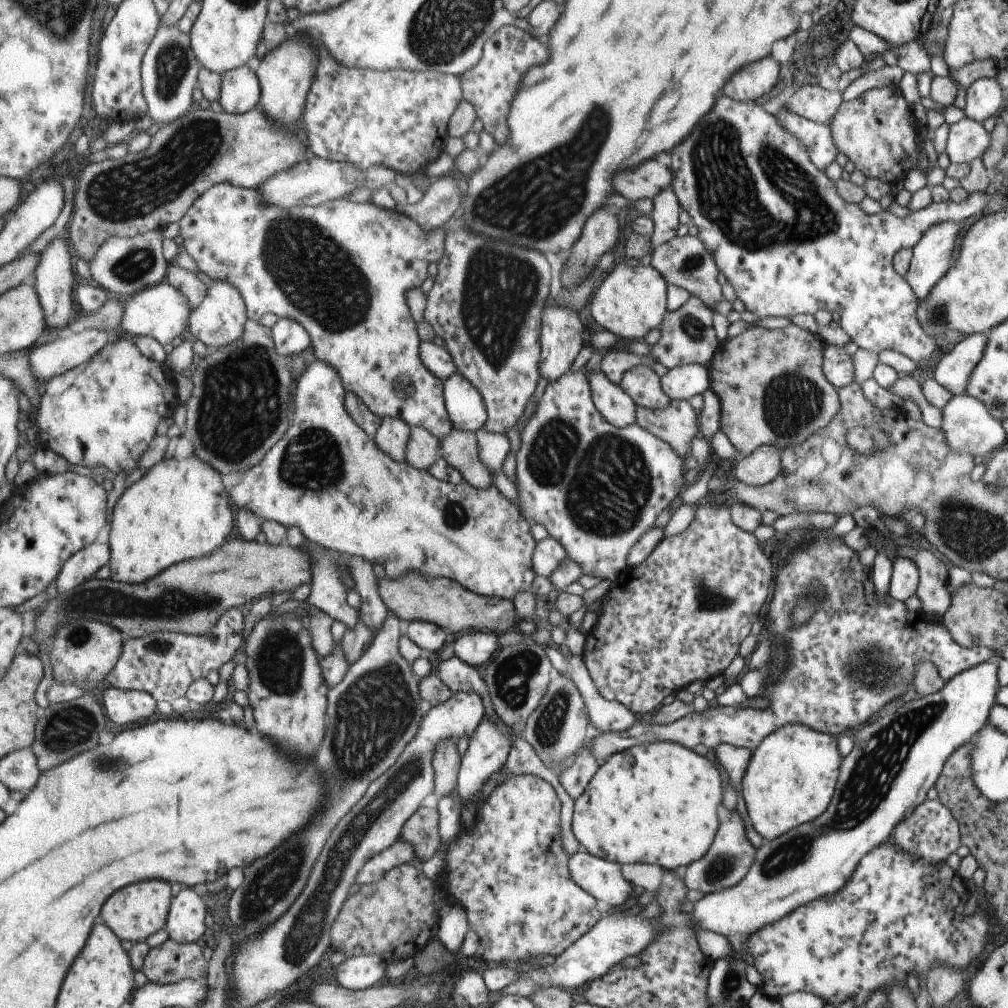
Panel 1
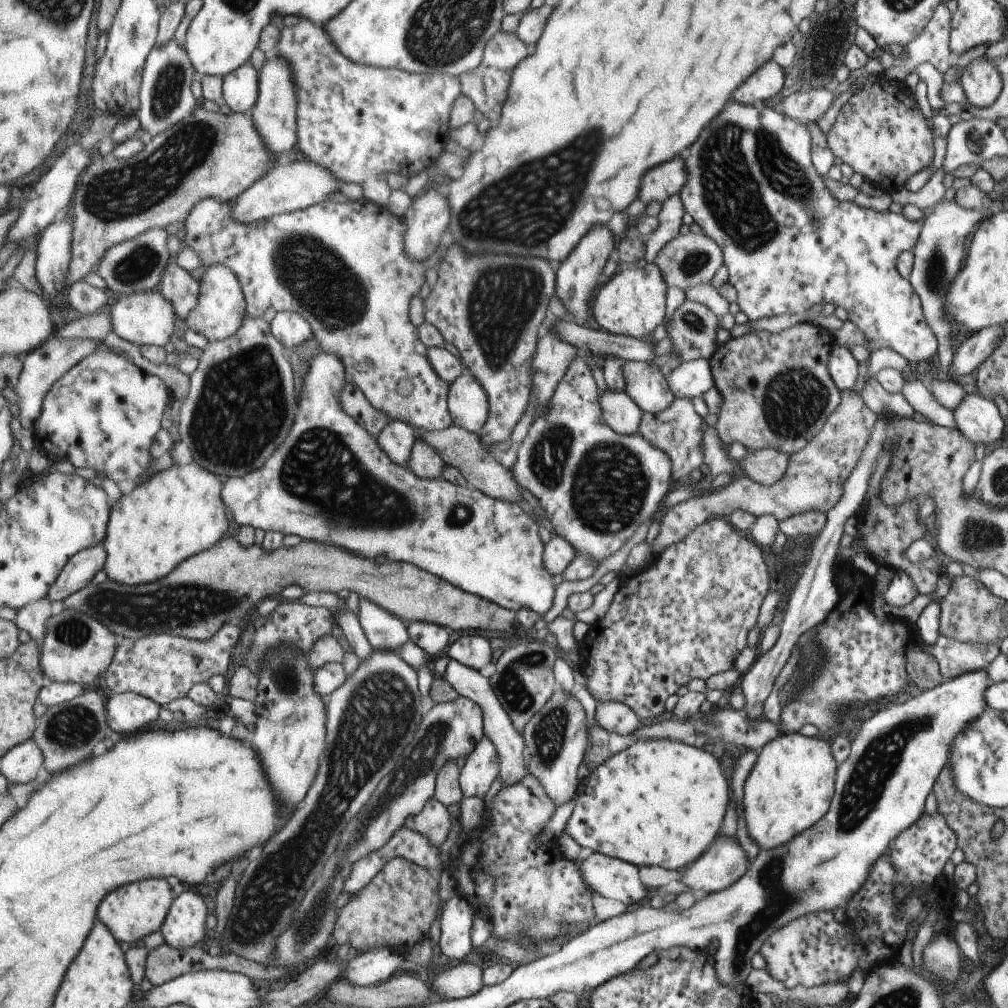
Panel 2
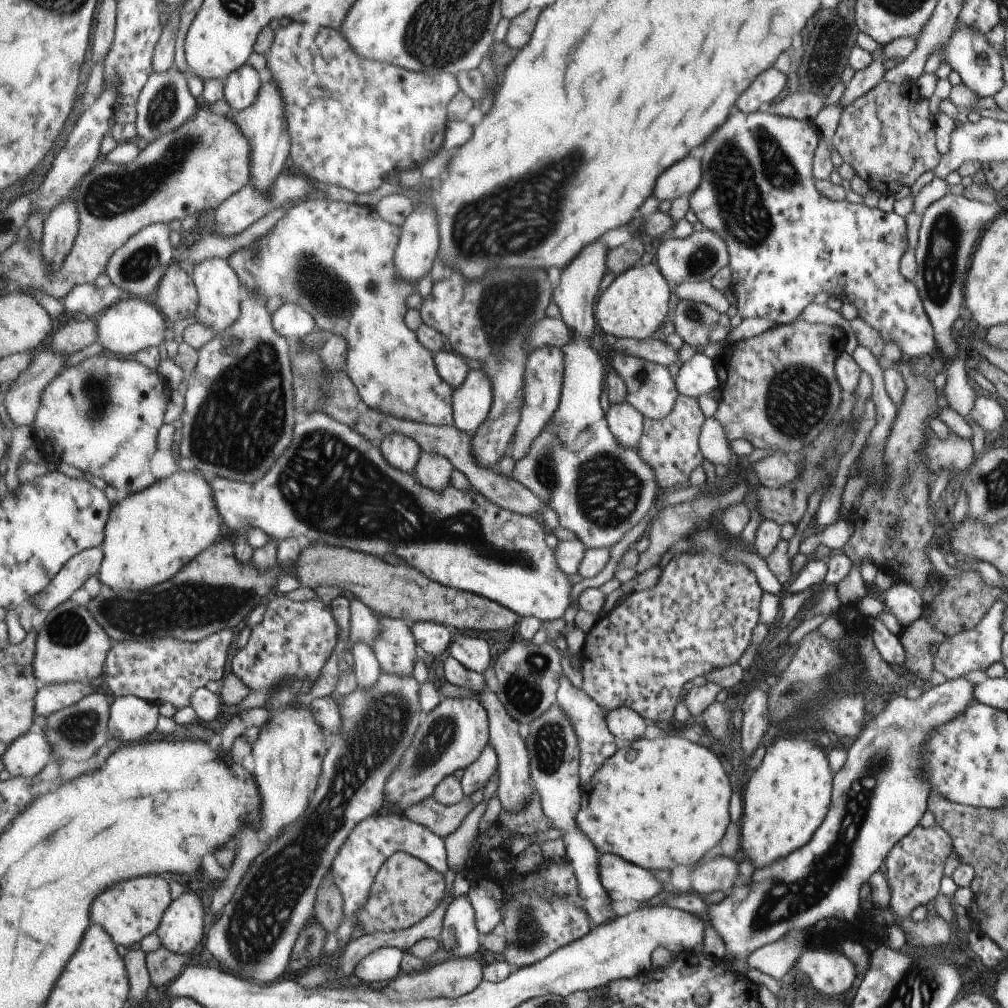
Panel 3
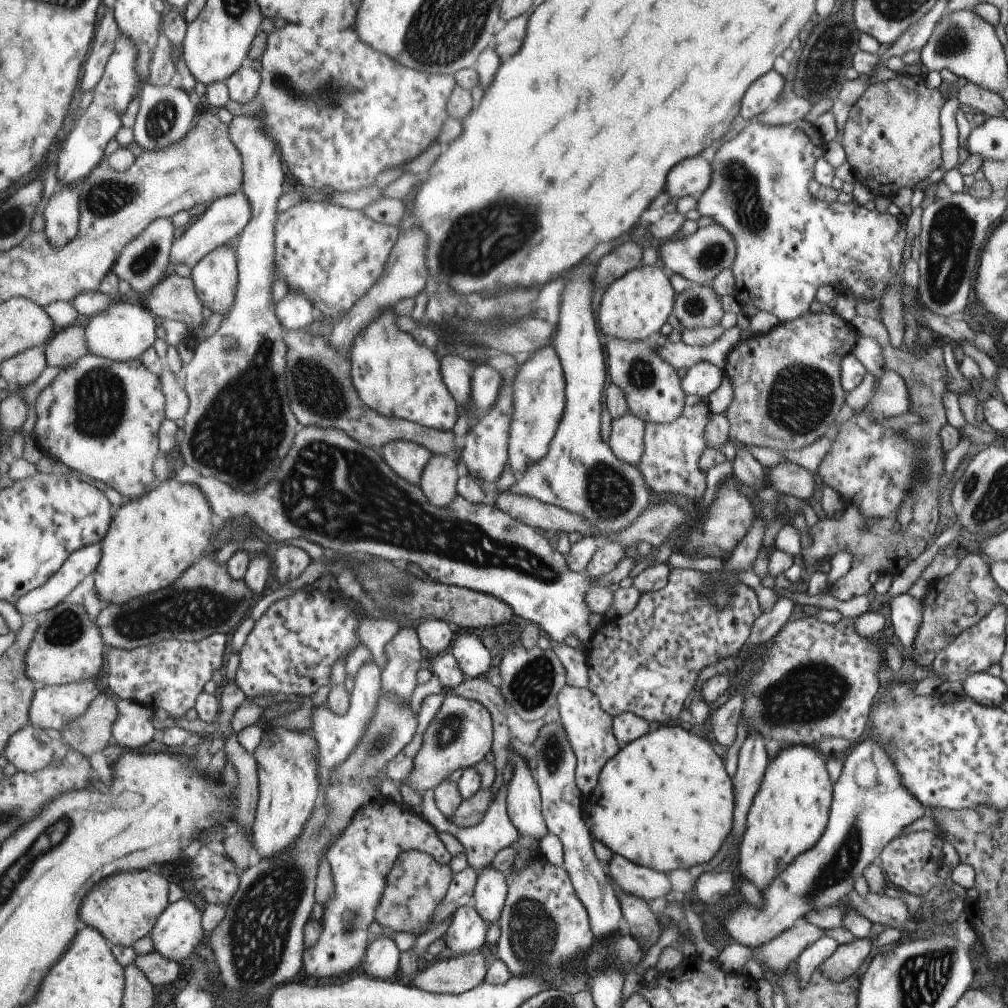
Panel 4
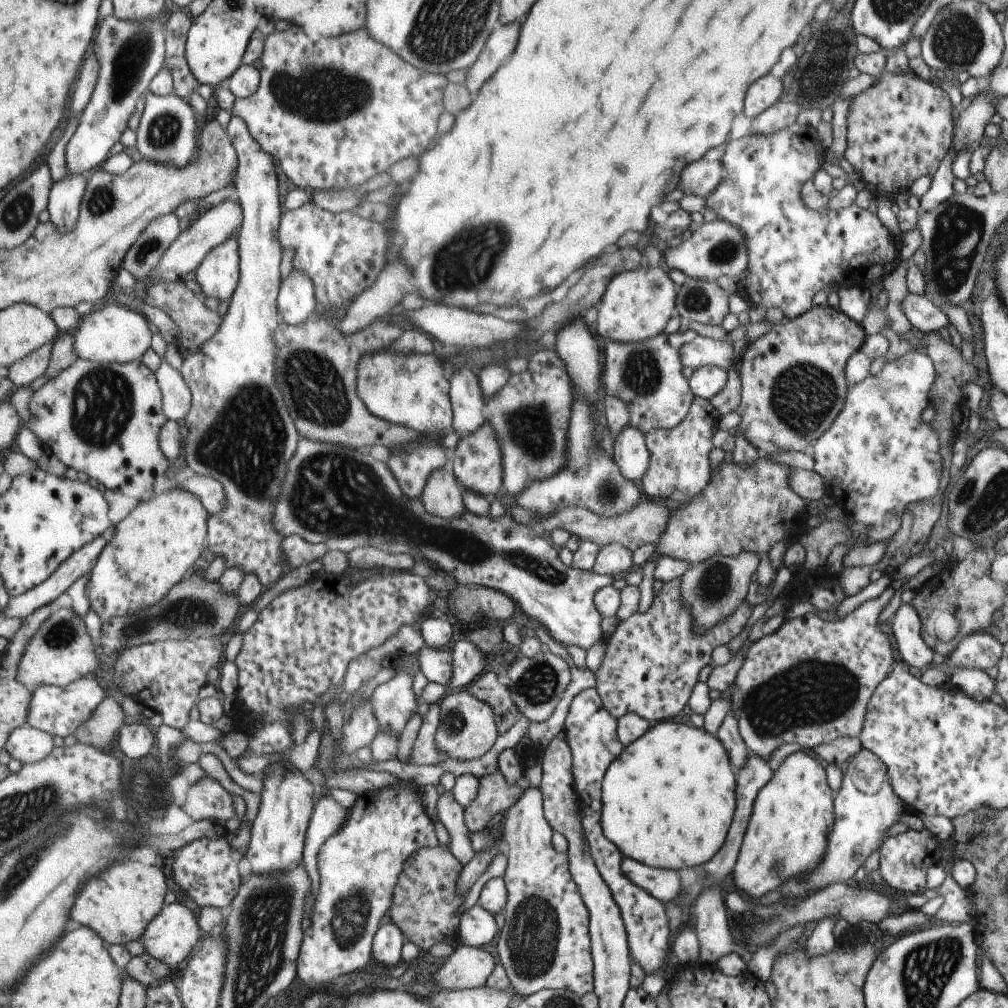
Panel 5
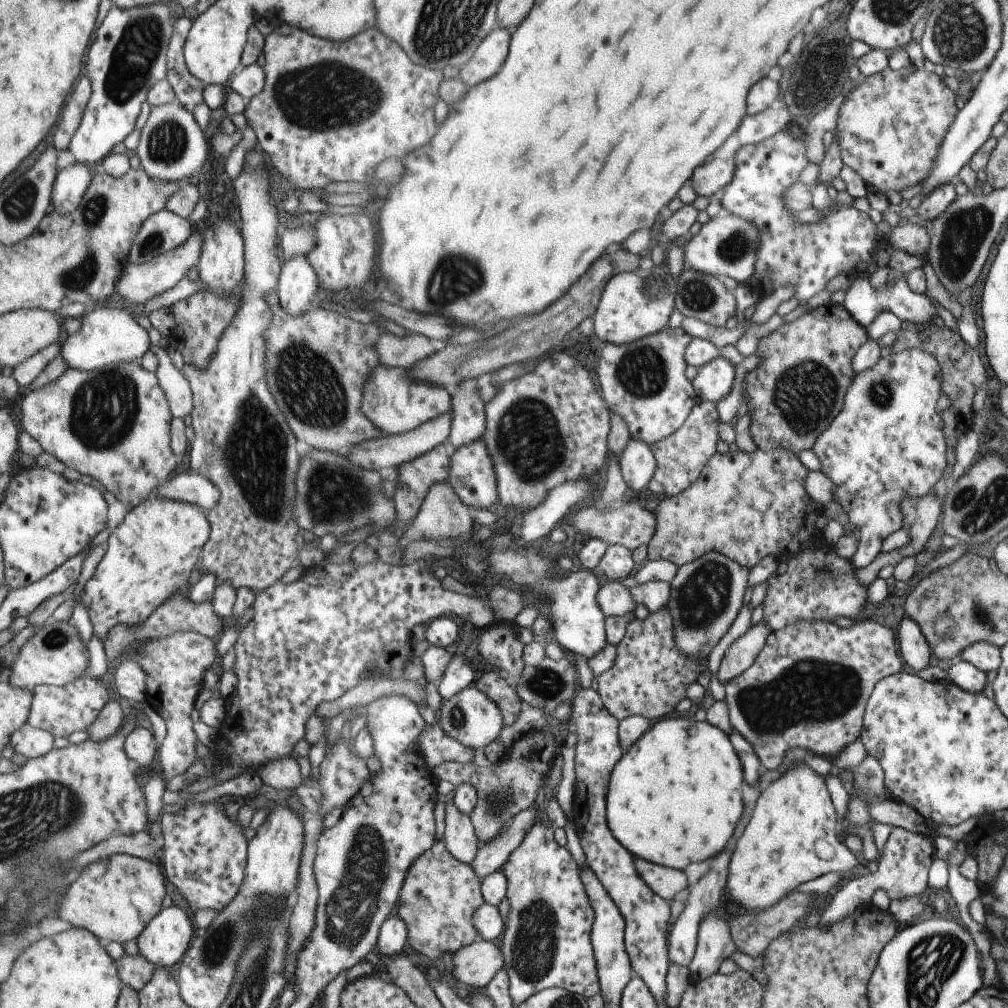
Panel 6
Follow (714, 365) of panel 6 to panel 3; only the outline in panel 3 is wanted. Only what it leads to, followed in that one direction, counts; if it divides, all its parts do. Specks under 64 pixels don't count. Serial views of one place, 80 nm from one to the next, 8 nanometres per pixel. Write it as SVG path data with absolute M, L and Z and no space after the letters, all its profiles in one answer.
M695 353L678 367L679 370L673 378L678 395L697 399L719 388L719 380L711 356Z

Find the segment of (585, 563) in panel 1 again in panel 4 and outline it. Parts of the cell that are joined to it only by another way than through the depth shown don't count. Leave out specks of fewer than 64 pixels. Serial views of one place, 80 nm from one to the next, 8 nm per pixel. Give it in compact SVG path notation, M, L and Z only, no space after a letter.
M585 262L567 272L567 280L563 280L555 338L550 346L558 354L565 370L565 410L547 456L541 458L539 464L533 464L527 476L518 478L517 484L510 489L515 494L579 514L581 518L585 516L587 524L595 530L615 534L627 528L653 498L638 468L615 458L607 442L599 436L599 412L601 394L604 394L606 386L606 369L591 316L593 272L595 262Z

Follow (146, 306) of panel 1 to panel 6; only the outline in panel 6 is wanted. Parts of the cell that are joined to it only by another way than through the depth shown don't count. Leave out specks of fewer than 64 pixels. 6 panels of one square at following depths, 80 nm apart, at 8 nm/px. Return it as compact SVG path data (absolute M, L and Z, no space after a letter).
M97 308L82 318L81 330L66 335L61 343L61 356L71 370L81 372L105 369L111 365L140 362L151 348L149 332L137 322L137 318L125 308Z

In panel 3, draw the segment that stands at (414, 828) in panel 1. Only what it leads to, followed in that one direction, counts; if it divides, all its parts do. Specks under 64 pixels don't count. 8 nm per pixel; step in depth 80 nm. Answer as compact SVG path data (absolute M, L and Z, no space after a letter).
M429 796L421 804L407 808L402 814L407 820L430 828L444 839L461 826L461 822L473 808L473 802L469 798L456 805L444 805L435 797Z

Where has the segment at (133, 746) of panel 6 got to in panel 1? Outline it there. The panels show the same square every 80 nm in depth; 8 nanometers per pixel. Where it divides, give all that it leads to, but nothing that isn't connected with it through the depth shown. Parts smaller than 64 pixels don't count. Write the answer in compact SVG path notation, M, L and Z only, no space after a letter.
M107 689L103 693L103 705L110 723L117 726L139 724L157 712L157 700L143 690Z

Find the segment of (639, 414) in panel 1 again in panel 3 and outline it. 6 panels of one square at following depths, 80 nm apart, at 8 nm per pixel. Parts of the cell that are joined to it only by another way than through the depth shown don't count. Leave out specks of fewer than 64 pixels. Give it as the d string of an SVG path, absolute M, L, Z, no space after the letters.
M678 395L671 412L661 420L644 418L641 440L639 440L637 454L641 460L653 470L655 484L660 492L671 486L681 486L689 481L691 472L701 465L702 459L698 437L705 416L701 414L699 402L695 398Z

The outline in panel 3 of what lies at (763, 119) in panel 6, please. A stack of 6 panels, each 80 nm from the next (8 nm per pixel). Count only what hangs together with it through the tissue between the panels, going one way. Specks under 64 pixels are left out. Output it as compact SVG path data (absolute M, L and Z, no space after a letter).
M797 92L781 98L770 111L779 118L793 118L813 122L819 110L824 108L826 96L813 94L813 92Z

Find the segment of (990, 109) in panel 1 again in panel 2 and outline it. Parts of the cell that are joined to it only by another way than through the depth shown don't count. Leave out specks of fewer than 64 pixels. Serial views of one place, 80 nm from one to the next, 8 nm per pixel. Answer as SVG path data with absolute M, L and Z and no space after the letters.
M983 56L971 61L957 74L966 101L976 109L990 107L1001 92L1001 78L993 62L986 62Z

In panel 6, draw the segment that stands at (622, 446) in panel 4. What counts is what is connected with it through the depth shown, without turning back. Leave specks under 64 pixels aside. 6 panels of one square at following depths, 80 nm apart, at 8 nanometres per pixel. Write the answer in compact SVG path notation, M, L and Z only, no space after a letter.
M630 437L619 454L619 470L625 485L636 492L647 488L655 468L655 458L647 444L641 440L631 440Z

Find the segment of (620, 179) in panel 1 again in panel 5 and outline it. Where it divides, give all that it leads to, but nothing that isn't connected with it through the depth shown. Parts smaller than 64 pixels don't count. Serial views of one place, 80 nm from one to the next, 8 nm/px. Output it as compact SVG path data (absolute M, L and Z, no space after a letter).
M703 158L691 164L685 164L679 172L677 186L685 196L707 198L723 178L723 166L720 161L705 162Z

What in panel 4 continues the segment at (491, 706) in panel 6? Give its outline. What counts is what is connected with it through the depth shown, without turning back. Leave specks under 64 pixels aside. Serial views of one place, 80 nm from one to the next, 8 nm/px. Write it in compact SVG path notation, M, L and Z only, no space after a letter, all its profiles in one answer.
M454 691L444 696L443 707L433 724L425 732L425 744L421 746L415 768L408 778L409 786L420 794L436 789L457 770L469 769L479 764L491 753L495 742L495 724L489 710L481 702L464 698Z

